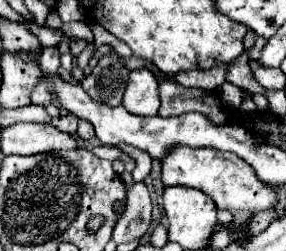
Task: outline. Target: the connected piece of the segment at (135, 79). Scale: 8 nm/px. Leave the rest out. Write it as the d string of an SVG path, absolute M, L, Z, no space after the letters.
M148 68L130 72L122 106L138 116L154 116L160 108L158 80Z

